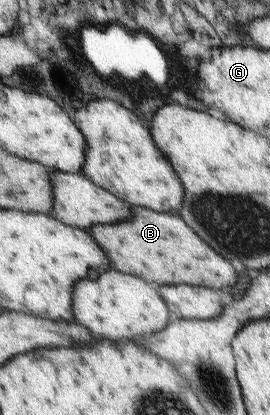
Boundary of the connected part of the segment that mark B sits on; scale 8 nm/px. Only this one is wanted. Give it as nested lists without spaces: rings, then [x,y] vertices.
[[[131,206],[128,219],[113,224],[93,224],[87,233],[106,253],[109,268],[134,274],[158,288],[162,285],[191,285],[219,291],[236,282],[237,276],[229,261],[217,256],[206,241],[199,240],[195,232],[173,214]]]

